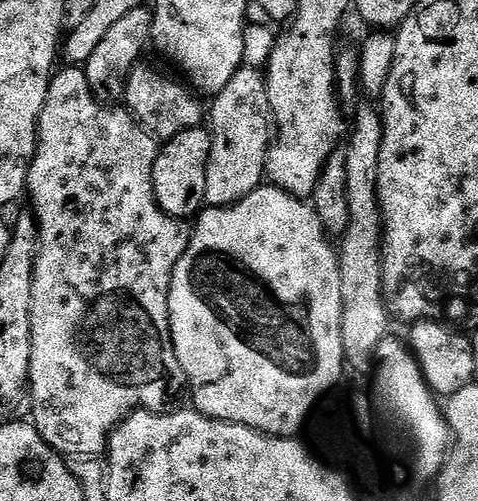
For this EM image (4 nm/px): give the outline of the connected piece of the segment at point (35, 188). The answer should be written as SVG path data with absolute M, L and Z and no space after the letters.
M65 65L65 68L58 70L54 74L53 79L49 82L47 89L47 101L43 105L43 113L39 117L39 129L37 130L37 152L33 158L33 164L29 170L29 186L27 188L27 199L33 202L31 208L32 214L37 220L37 233L39 242L37 245L37 260L35 261L35 273L33 274L33 284L31 285L31 369L29 370L28 390L33 391L33 416L31 422L36 427L37 432L43 437L43 441L47 441L47 445L51 445L53 450L62 457L101 457L106 454L109 446L109 435L114 429L120 425L122 419L125 419L135 411L159 411L166 412L174 410L178 406L177 398L184 392L187 387L187 376L183 373L183 365L179 365L179 357L175 357L175 345L173 344L173 334L169 328L169 286L171 285L171 277L175 265L179 263L179 257L183 257L183 253L189 244L191 234L190 228L186 226L180 219L172 219L167 212L157 203L155 197L155 189L153 188L153 170L155 169L155 161L159 150L158 140L142 127L128 110L121 105L106 105L98 103L96 97L91 93L89 82L85 76L84 70L77 65Z

